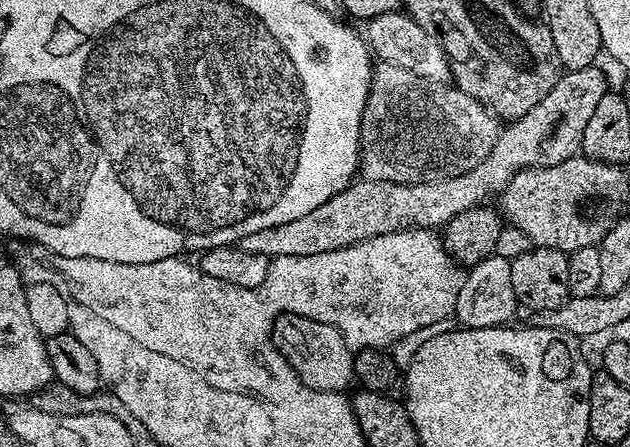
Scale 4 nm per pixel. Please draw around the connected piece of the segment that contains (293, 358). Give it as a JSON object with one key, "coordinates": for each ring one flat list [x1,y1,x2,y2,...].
{"coordinates":[[282,314,272,322,272,345,284,355,284,363,290,365,294,375,314,390,341,392,353,383,353,349,348,347,347,335,337,325,327,324,305,316]]}

